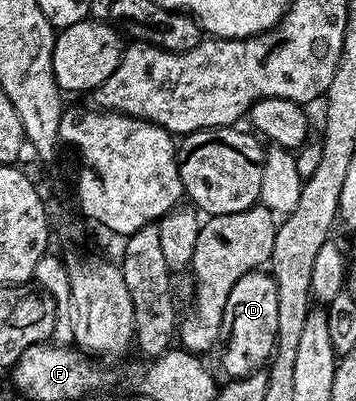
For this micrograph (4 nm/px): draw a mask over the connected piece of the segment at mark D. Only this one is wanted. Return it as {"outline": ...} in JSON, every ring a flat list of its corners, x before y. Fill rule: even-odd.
{"outline":[[264,270,242,274,242,278,234,282,234,290,230,290,230,298,226,298,226,310,222,314,219,338,222,347,219,352,225,377,243,378,263,369,272,359,277,334,278,290,275,279]]}

